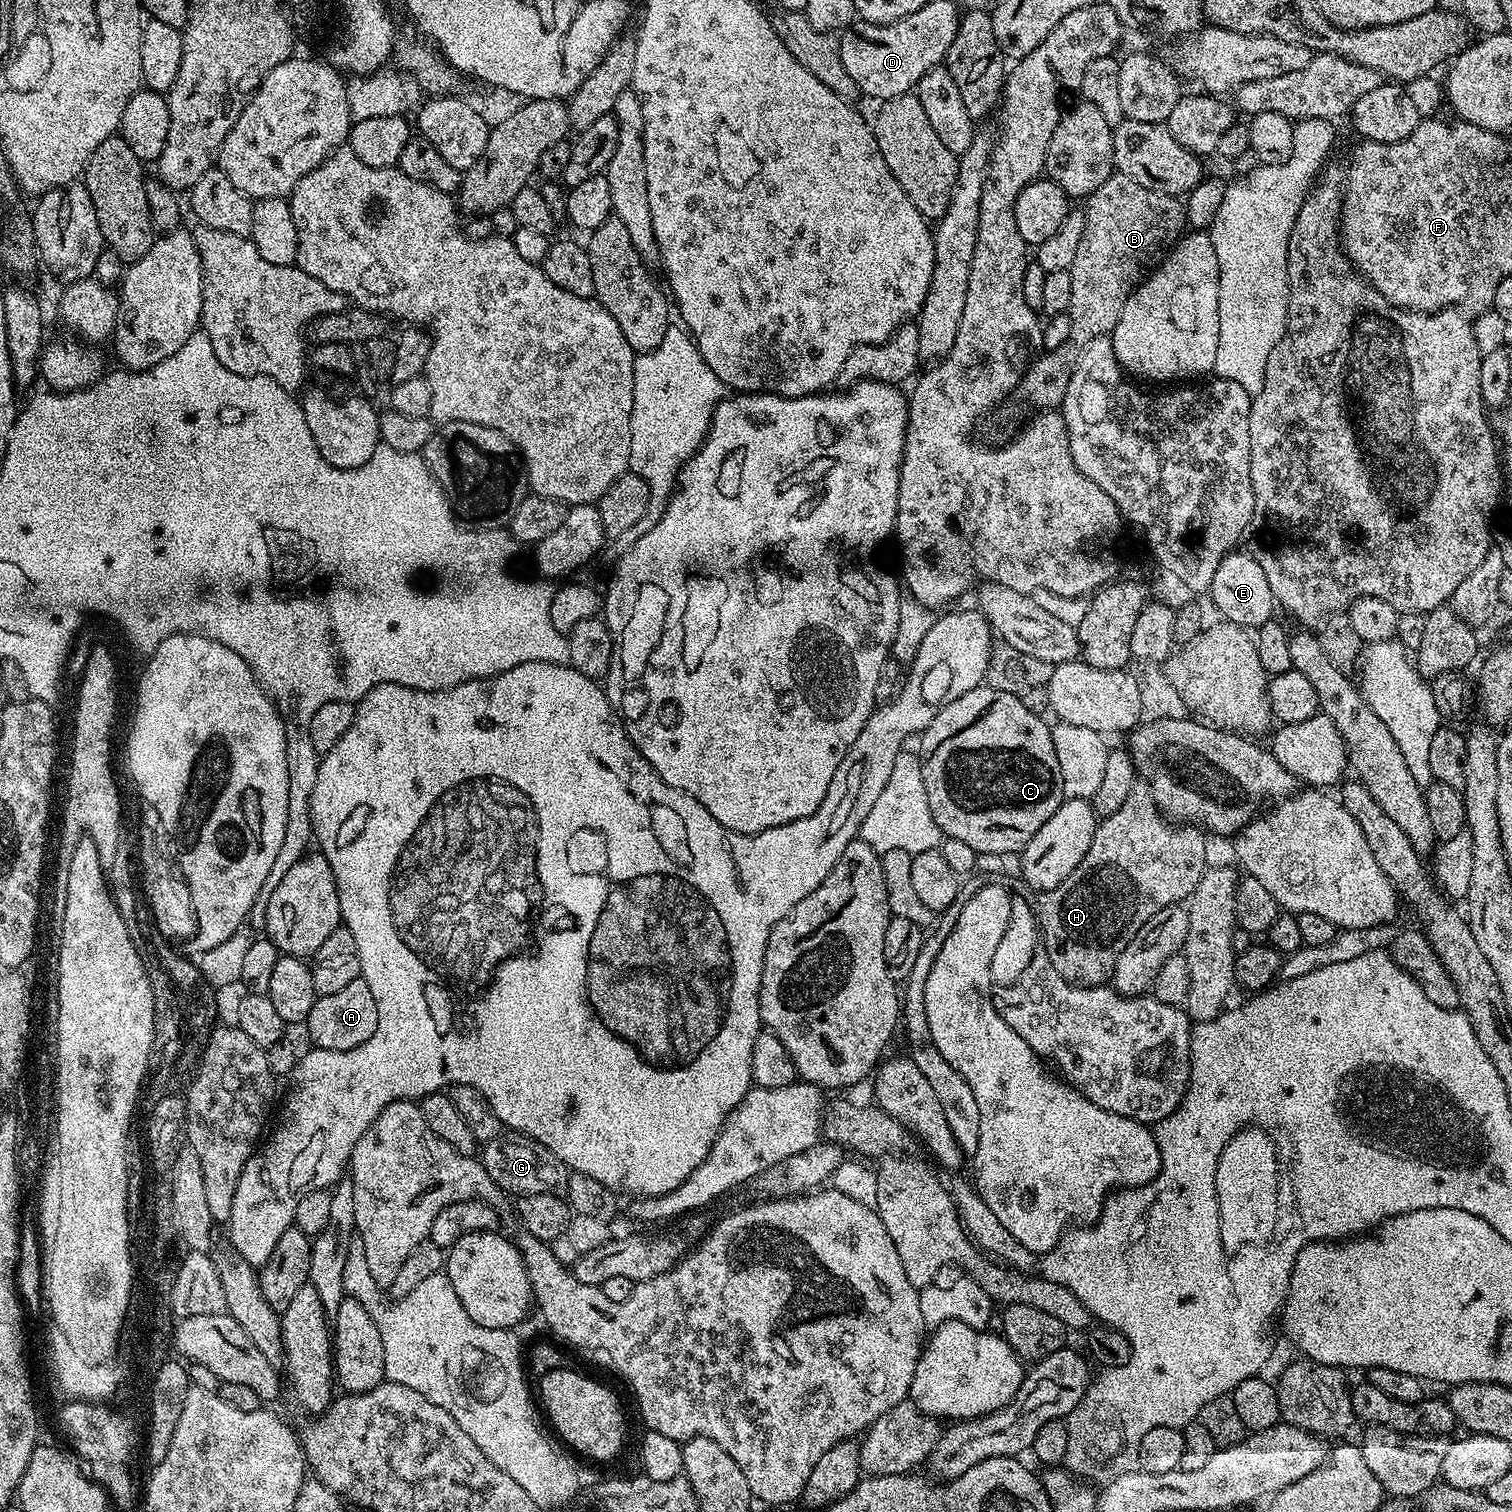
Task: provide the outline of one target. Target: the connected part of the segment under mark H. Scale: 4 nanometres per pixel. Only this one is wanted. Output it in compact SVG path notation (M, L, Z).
M1137 782L1126 803L1114 814L1103 817L1094 830L1086 858L1074 866L1074 874L1066 882L1058 882L1054 890L1039 893L1034 900L1039 939L1058 974L1066 982L1081 986L1100 986L1111 977L1118 954L1126 950L1130 938L1150 918L1171 904L1184 904L1203 878L1208 860L1205 833L1196 826L1174 826L1159 810L1147 783Z

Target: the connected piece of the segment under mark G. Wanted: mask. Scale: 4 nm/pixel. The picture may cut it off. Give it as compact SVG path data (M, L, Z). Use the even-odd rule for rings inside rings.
M519 1133L502 1134L498 1139L487 1141L482 1148L480 1161L490 1178L507 1195L533 1196L542 1193L563 1193L568 1186L570 1170L550 1150L536 1140Z

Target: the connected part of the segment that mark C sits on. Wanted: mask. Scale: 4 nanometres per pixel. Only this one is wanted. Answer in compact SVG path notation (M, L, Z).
M981 686L962 694L962 698L954 698L954 702L946 705L939 714L930 722L930 726L925 728L919 737L920 748L918 755L922 766L922 782L926 786L926 802L930 802L930 814L934 814L934 822L938 822L941 833L952 840L957 840L960 844L965 844L968 848L973 848L973 853L985 852L986 854L998 854L1007 857L1008 852L1019 854L1024 847L1042 830L1042 825L1046 823L1046 818L1058 810L1058 806L1064 803L1064 787L1062 786L1062 774L1058 770L1058 754L1054 754L1054 742L1052 741L1052 729L1049 721L1044 716L1030 714L1026 706L1022 706L1019 696L1006 694L1006 690L994 690L987 686Z

